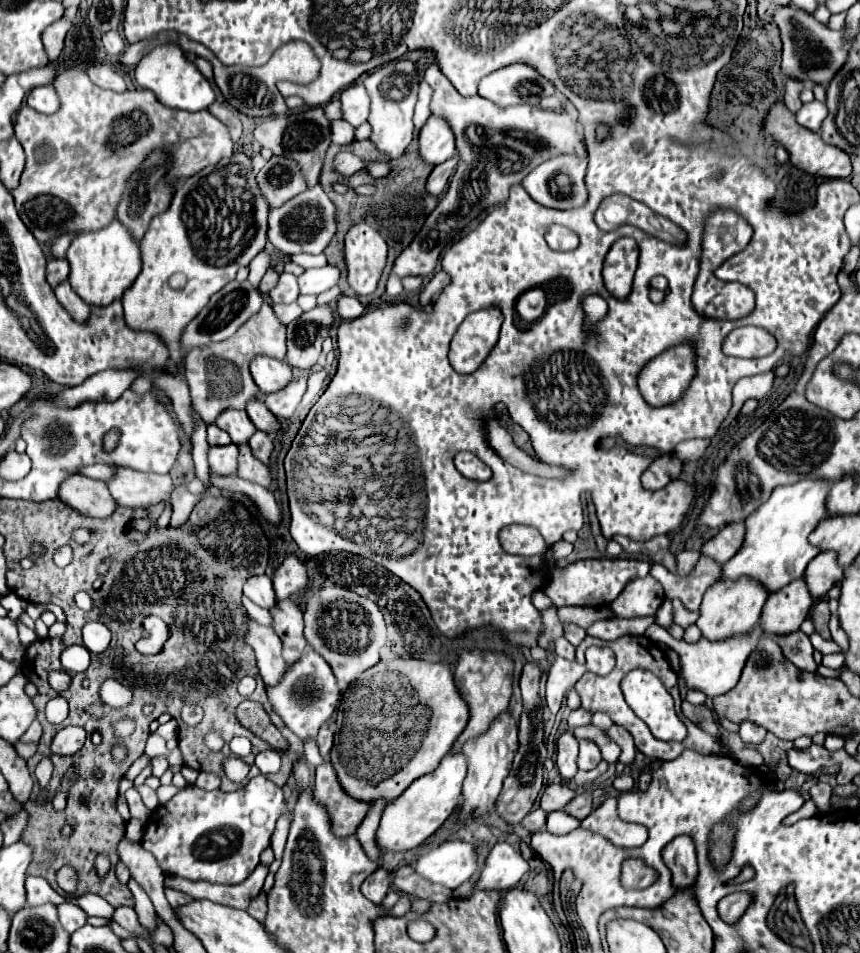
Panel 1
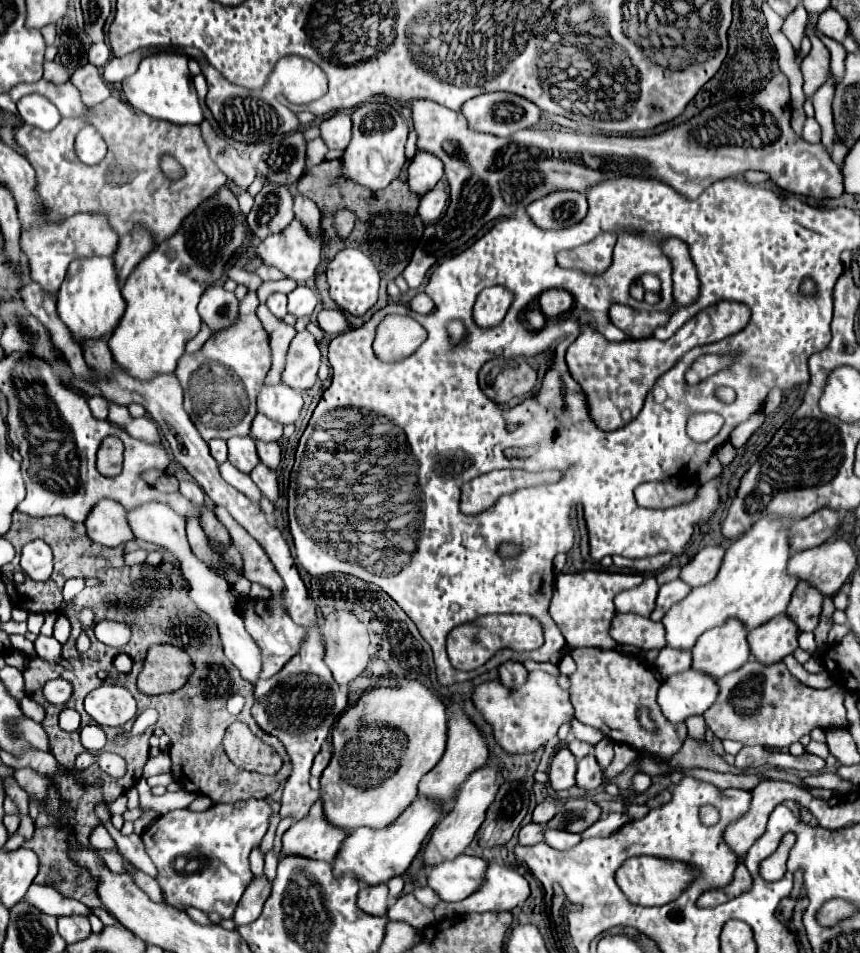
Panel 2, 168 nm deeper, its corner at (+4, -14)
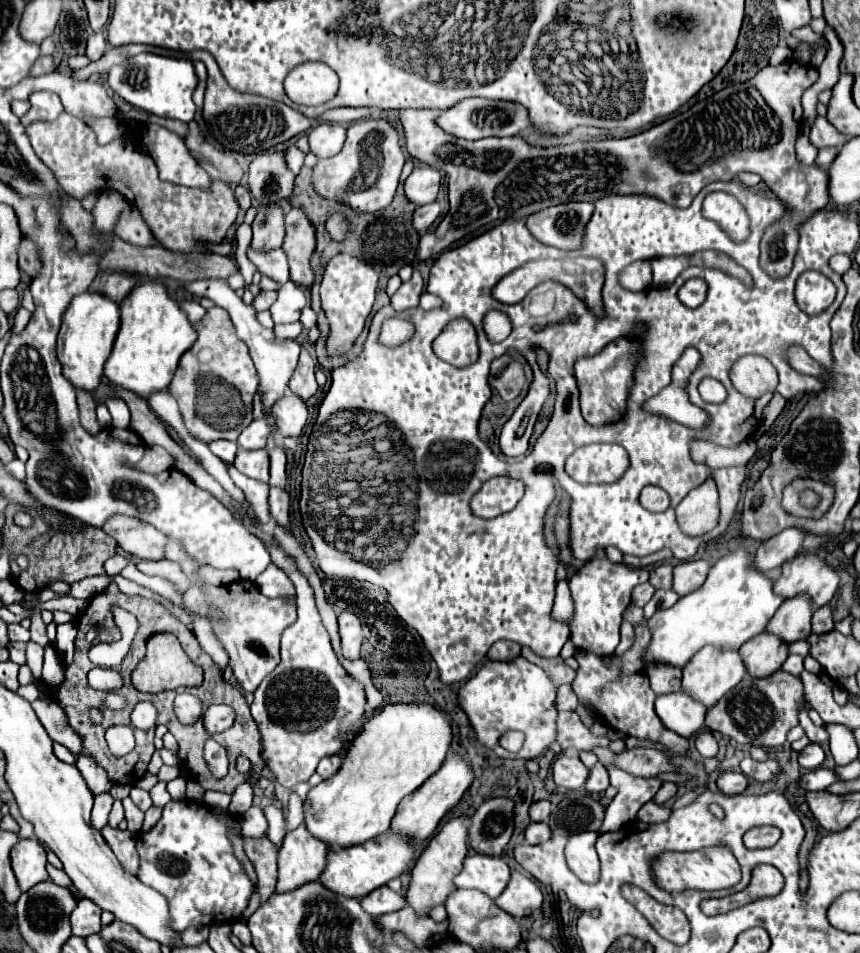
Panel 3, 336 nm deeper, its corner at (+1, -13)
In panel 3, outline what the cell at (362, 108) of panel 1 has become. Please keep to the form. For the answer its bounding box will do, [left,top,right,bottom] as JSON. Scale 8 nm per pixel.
[308,122,346,160]

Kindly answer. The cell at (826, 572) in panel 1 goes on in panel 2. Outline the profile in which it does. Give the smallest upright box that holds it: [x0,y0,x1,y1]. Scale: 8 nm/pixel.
[787,581,823,631]

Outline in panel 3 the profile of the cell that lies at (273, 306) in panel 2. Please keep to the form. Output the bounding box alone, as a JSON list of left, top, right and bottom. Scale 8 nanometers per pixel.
[252,290,276,312]

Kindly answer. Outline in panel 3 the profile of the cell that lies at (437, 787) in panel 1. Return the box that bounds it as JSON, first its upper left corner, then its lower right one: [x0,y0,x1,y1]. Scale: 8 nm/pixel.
[320,832,414,898]

